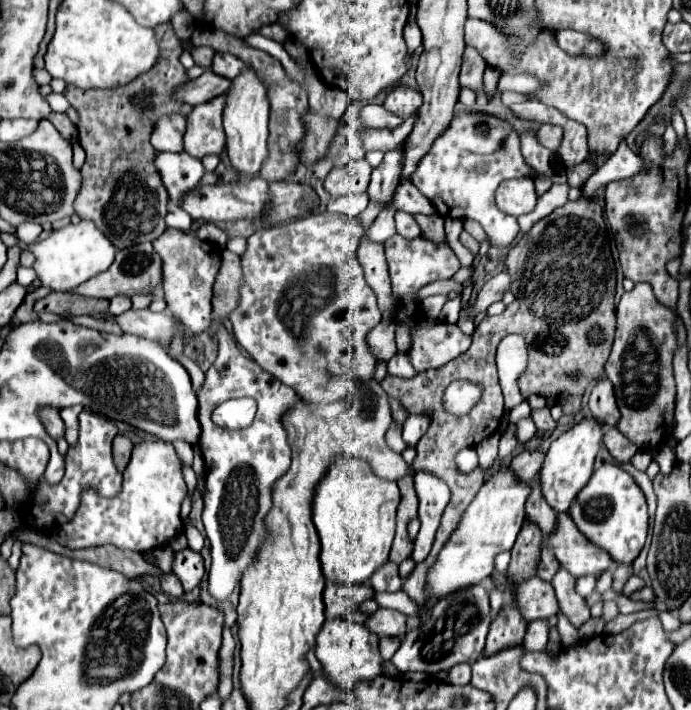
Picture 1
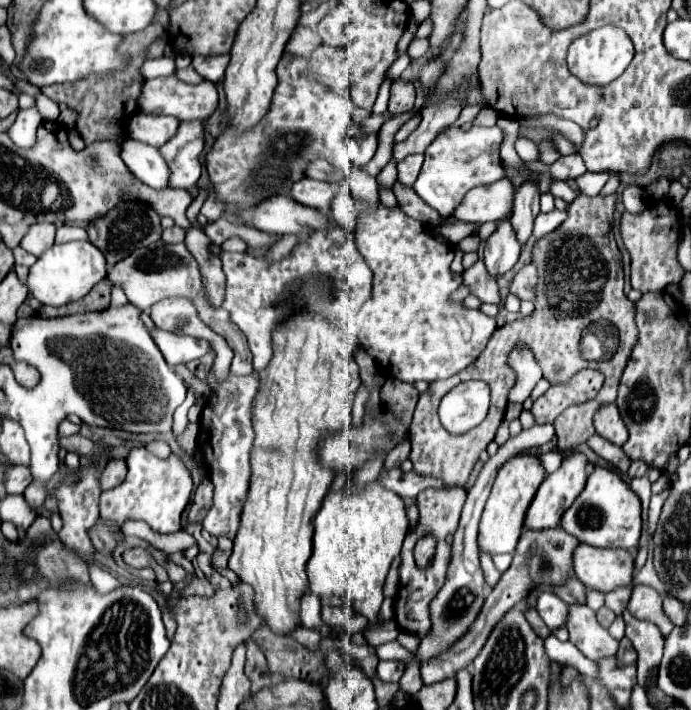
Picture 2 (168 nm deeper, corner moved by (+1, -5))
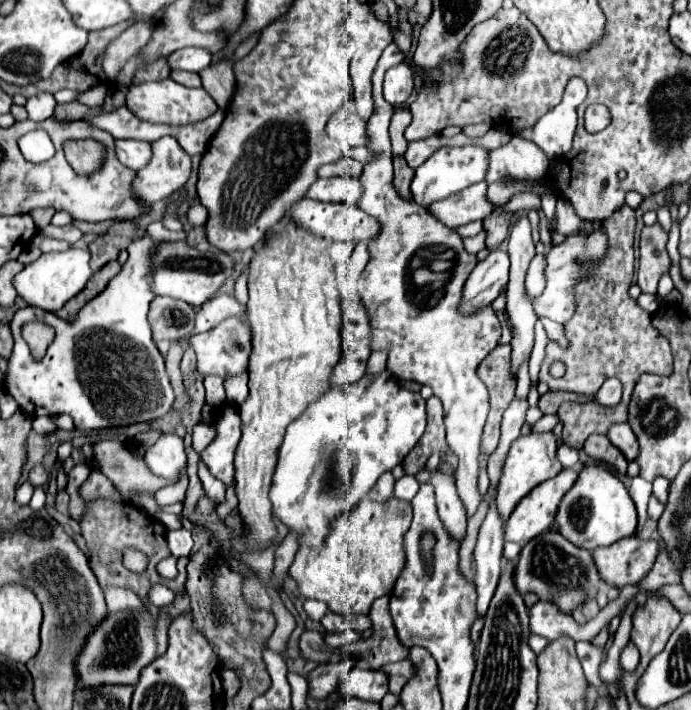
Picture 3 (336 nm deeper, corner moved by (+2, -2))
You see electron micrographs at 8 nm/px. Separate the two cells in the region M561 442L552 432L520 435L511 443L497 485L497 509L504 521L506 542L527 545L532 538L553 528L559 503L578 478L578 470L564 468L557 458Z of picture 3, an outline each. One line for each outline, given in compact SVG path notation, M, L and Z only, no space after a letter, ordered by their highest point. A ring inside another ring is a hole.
M552 431L532 432L532 434L525 436L520 435L517 440L511 443L502 467L502 476L497 485L498 491L496 494L497 509L503 521L509 519L509 515L516 508L519 501L524 496L529 495L533 488L544 483L547 479L552 479L561 470L564 470L564 466L557 458L560 443Z
M564 468L557 476L547 479L542 484L538 484L533 488L529 495L519 501L516 508L509 515L509 519L504 521L504 539L506 542L514 542L516 544L527 545L532 538L541 535L544 531L553 528L555 515L559 507L559 503L566 495L578 478L578 470L575 468Z

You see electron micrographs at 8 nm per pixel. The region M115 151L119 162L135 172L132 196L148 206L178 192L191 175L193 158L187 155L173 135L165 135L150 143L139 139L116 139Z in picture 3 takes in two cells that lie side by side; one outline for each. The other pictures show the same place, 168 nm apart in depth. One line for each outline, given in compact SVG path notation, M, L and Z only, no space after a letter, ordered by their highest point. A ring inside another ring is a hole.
M165 135L154 142L150 142L150 147L151 159L144 168L135 173L135 179L132 183L132 196L148 206L153 202L169 198L187 183L189 175L191 175L193 159L181 148L173 135Z
M116 139L115 151L119 162L135 173L151 159L150 143L139 139Z

